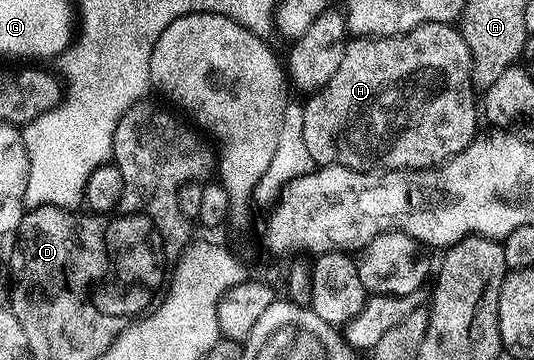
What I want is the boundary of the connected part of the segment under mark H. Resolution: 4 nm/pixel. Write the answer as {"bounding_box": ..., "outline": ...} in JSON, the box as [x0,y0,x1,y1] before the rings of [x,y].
{"bounding_box":[302,22,478,172],"outline":[[[427,22],[405,34],[395,34],[392,38],[353,37],[344,47],[342,64],[338,64],[334,76],[330,76],[330,80],[326,80],[324,87],[311,95],[303,103],[303,107],[302,136],[306,139],[306,149],[317,167],[345,166],[351,170],[383,172],[385,170],[431,170],[434,166],[443,166],[445,160],[469,146],[478,133],[478,127],[476,127],[478,94],[472,84],[470,48],[466,48],[466,40],[460,35],[459,29],[447,22]]]}

